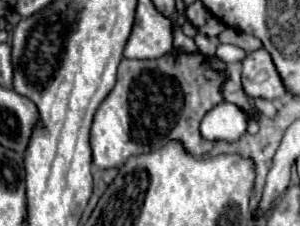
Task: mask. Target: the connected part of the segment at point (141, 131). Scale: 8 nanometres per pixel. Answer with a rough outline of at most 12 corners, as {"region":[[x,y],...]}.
{"region":[[195,51],[121,59],[91,127],[93,163],[199,135],[227,71]]}

